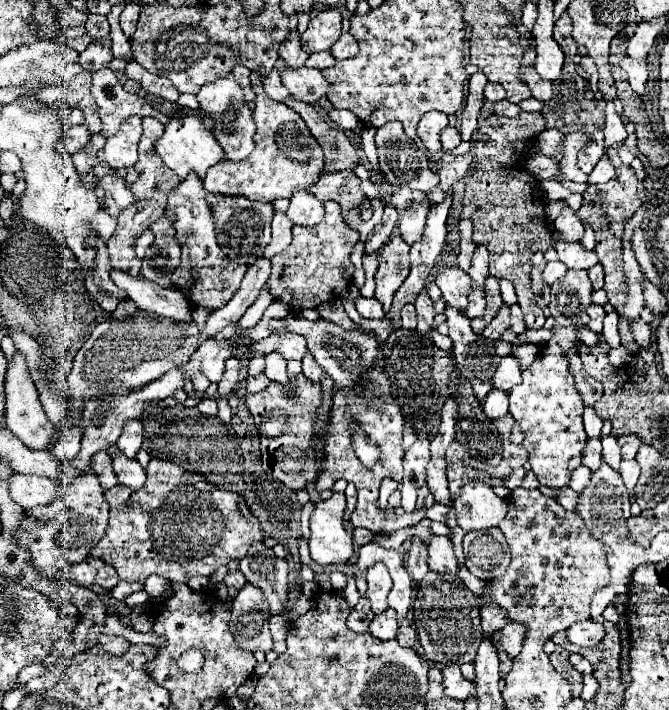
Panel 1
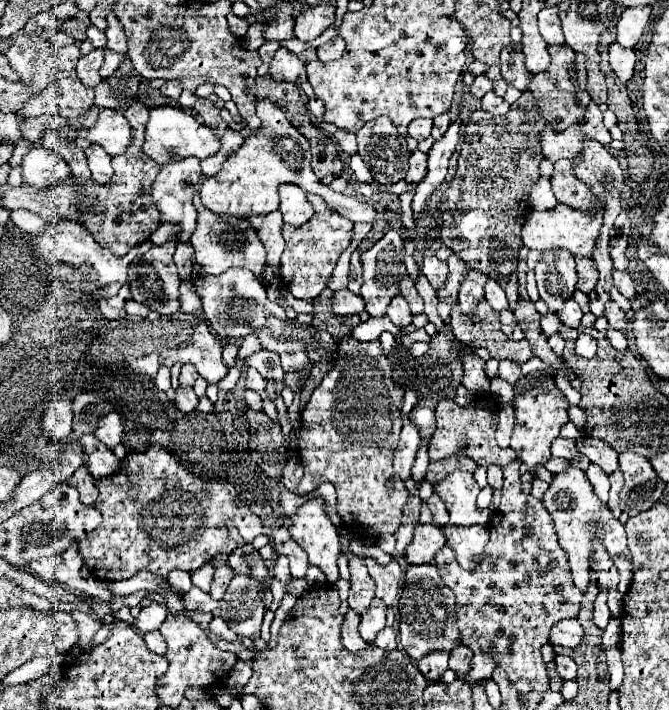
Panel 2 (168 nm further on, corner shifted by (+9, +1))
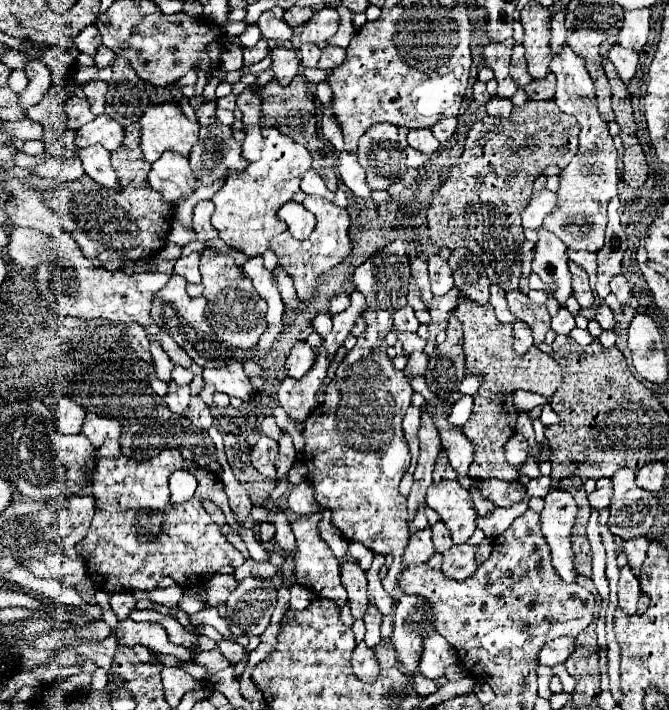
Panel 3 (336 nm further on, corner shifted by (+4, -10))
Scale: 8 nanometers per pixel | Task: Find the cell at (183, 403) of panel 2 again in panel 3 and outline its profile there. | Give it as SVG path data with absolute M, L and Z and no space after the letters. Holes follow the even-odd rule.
M170 380L168 382L168 392L164 396L164 402L168 404L168 408L172 412L182 414L188 408L188 402L190 402L190 388L188 386L180 386L174 380Z

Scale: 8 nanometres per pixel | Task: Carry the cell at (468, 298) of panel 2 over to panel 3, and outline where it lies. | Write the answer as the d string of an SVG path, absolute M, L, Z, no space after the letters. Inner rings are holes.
M456 248L452 250L448 264L454 274L454 284L456 288L466 294L470 300L478 304L486 304L490 298L490 280L480 266L480 260L476 254L470 254L468 248Z

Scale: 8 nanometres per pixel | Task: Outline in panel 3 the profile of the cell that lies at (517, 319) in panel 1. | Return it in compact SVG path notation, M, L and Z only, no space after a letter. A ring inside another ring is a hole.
M516 320L514 322L514 350L518 354L524 354L532 344L534 344L534 338L528 324L524 324L522 320Z

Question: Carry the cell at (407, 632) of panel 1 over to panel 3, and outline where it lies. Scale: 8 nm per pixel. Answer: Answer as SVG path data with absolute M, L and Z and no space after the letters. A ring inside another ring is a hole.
M382 638L378 646L374 646L374 656L380 662L380 668L392 668L396 666L396 650L392 648L390 638Z

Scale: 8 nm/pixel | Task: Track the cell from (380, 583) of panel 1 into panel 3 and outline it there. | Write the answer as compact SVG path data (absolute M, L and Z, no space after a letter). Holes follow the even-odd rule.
M344 560L340 564L340 578L342 586L348 592L348 606L354 618L362 618L364 610L368 608L368 598L366 598L366 574L358 566L358 562Z

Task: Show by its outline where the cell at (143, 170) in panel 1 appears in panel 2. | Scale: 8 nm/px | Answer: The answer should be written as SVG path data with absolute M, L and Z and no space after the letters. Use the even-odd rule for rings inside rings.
M137 101L125 111L125 117L133 127L133 141L123 155L113 157L115 173L105 187L97 187L95 181L85 181L83 185L83 181L75 181L73 177L69 177L67 185L55 183L55 187L51 187L49 191L47 189L39 191L43 217L57 213L61 217L67 217L85 225L93 235L93 239L101 247L111 249L115 257L125 257L135 245L145 243L159 225L159 211L151 201L151 185L159 173L159 165L151 161L151 157L147 157L141 149L145 125L149 121L149 109Z

